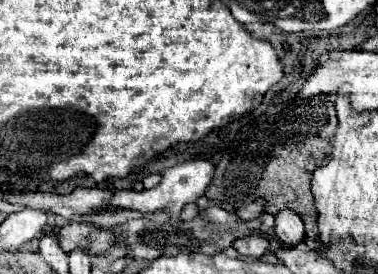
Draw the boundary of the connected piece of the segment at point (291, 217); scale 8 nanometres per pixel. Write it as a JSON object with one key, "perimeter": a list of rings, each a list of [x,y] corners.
{"perimeter":[[[285,208],[275,216],[275,234],[277,238],[287,244],[287,246],[295,246],[299,242],[305,240],[305,228],[303,228],[303,220],[299,218],[297,212]]]}

